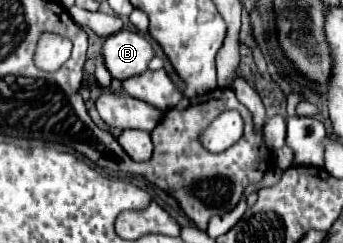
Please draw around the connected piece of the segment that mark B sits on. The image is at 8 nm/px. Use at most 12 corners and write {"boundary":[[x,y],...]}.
{"boundary":[[120,30],[102,46],[112,78],[148,70],[154,46],[140,32]]}

